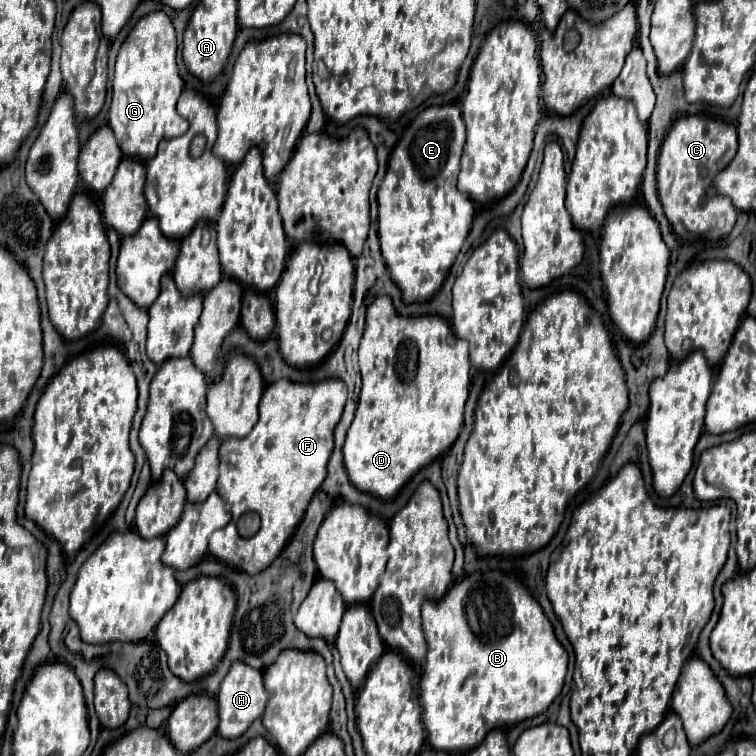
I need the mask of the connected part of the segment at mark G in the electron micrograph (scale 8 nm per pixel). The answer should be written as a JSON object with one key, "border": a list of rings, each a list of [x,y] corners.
{"border":[[[149,12],[147,16],[139,18],[121,44],[113,74],[109,126],[115,132],[123,154],[127,156],[149,160],[157,152],[161,138],[181,136],[189,130],[189,122],[185,122],[175,110],[177,98],[183,90],[175,52],[175,28],[169,16],[163,12]]]}

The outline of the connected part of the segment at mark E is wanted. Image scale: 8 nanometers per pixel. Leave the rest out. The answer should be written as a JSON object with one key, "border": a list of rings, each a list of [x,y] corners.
{"border":[[[457,104],[429,106],[425,108],[405,130],[403,138],[395,146],[389,158],[389,168],[377,194],[379,202],[379,242],[381,254],[385,258],[387,270],[393,274],[393,282],[403,292],[405,302],[423,302],[429,300],[443,284],[449,274],[451,264],[455,262],[475,216],[475,204],[469,194],[461,194],[457,188],[459,160],[465,144],[465,124],[461,118],[461,108]]]}

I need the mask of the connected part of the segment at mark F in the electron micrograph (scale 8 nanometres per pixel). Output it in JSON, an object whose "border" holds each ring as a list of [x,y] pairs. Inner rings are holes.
{"border":[[[287,378],[269,384],[259,402],[259,418],[257,428],[245,438],[227,438],[219,448],[219,480],[217,494],[223,498],[231,520],[227,526],[217,530],[209,540],[209,552],[247,574],[259,574],[265,570],[277,554],[283,550],[297,524],[301,522],[305,508],[313,496],[313,492],[321,486],[327,474],[327,462],[333,452],[333,430],[341,420],[343,408],[347,402],[347,386],[341,378],[325,378],[321,382],[299,384]],[[245,512],[257,512],[261,516],[261,528],[255,536],[243,538],[237,530],[237,522]]]}

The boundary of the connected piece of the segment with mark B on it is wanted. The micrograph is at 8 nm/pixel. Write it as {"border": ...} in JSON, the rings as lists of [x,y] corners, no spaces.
{"border":[[[489,570],[477,582],[463,578],[441,600],[427,600],[421,618],[427,640],[421,706],[435,750],[471,750],[489,730],[541,714],[561,694],[567,652],[539,602],[515,576]]]}

